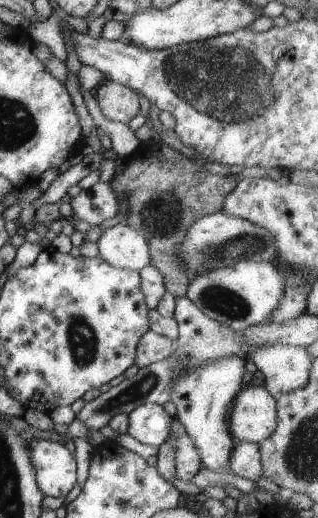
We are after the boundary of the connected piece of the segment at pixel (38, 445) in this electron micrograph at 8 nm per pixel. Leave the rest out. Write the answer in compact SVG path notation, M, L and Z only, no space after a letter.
M30 437L27 443L38 490L44 497L64 498L76 483L74 455L48 439Z

